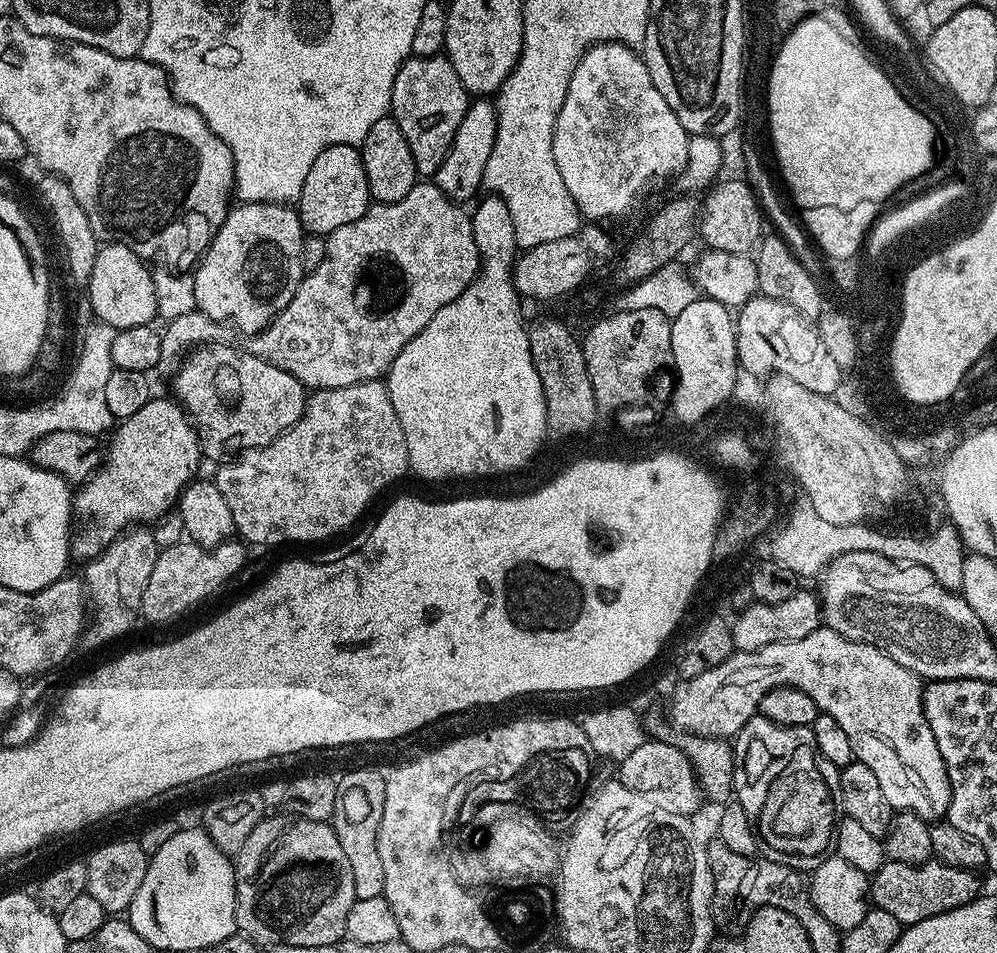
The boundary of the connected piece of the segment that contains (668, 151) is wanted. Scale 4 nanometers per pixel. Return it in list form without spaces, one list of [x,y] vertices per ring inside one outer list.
[[[605,42],[592,45],[584,53],[570,78],[552,149],[558,174],[562,174],[562,182],[566,182],[566,190],[570,190],[570,198],[574,198],[581,217],[588,222],[608,222],[604,220],[611,216],[626,215],[639,202],[651,180],[675,177],[687,166],[689,139],[689,132],[678,122],[678,114],[658,94],[658,86],[654,86],[654,78],[646,70],[643,55],[627,44]]]

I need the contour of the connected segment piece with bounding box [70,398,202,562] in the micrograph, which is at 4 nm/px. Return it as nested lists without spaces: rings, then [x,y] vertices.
[[[172,398],[148,400],[146,406],[138,410],[138,414],[130,414],[130,418],[119,421],[111,436],[112,441],[106,444],[106,459],[101,463],[100,469],[85,484],[75,489],[72,498],[70,552],[75,559],[77,556],[80,562],[87,562],[93,556],[99,556],[129,526],[140,526],[148,522],[144,520],[156,520],[171,504],[173,507],[179,501],[180,493],[185,486],[192,483],[199,473],[196,471],[200,468],[200,460],[202,461],[196,425],[192,423],[188,413]]]

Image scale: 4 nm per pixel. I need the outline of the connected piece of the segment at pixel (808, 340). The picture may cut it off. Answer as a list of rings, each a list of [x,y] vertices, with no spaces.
[[[759,294],[739,305],[736,321],[736,359],[739,367],[752,376],[767,378],[773,373],[814,390],[814,394],[832,396],[841,382],[833,355],[826,350],[817,325],[794,306]]]

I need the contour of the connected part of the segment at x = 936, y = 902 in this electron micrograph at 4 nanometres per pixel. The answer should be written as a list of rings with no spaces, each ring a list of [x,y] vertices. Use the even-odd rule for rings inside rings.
[[[935,858],[926,861],[925,864],[907,864],[906,862],[894,862],[885,859],[884,865],[879,868],[870,880],[870,900],[873,905],[886,914],[898,918],[902,926],[926,922],[926,918],[934,918],[938,914],[946,914],[950,910],[958,910],[958,906],[966,906],[970,901],[981,895],[980,880],[975,871],[967,868],[955,868],[949,864],[943,864]]]

